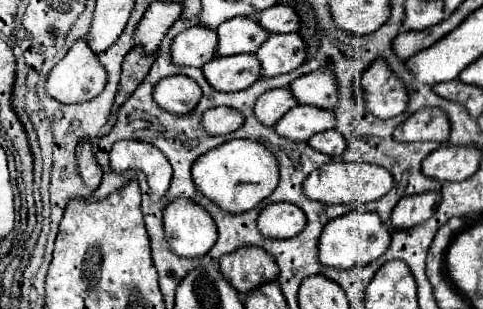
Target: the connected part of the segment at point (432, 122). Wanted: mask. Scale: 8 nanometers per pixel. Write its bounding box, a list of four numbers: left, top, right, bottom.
[393,107,451,143]

